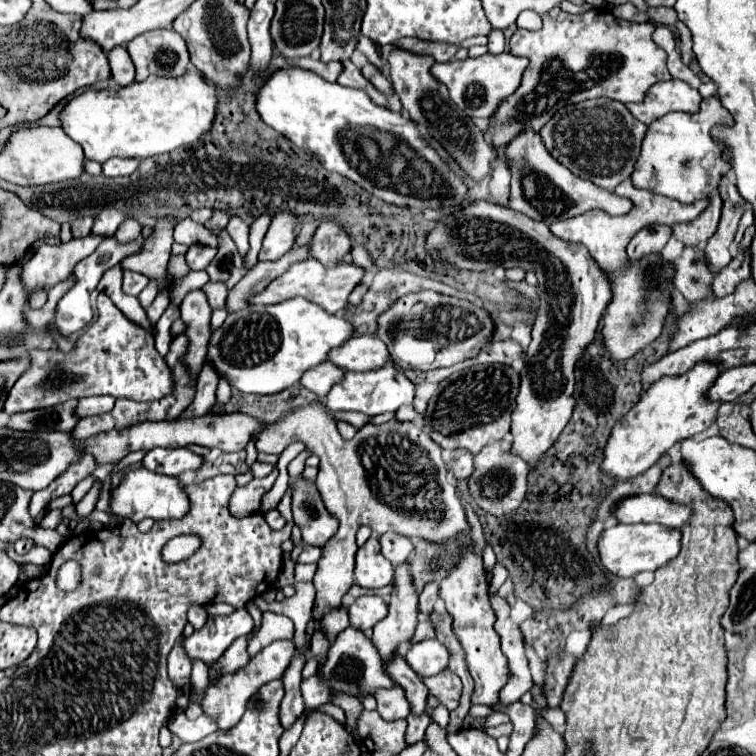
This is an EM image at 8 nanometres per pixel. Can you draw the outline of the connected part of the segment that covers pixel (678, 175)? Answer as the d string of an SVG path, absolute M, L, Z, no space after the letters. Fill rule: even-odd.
M719 97L701 101L701 109L695 115L669 113L649 125L639 159L633 171L633 185L639 189L657 191L659 195L677 199L681 203L693 203L705 199L723 175L729 173L731 163L723 157L723 145L711 137L715 125L733 125L731 113L721 105Z

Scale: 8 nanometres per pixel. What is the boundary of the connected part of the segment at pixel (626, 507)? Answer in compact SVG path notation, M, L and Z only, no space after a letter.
M649 493L623 499L613 515L619 523L661 523L665 527L683 527L691 517L691 507L673 503L659 493Z

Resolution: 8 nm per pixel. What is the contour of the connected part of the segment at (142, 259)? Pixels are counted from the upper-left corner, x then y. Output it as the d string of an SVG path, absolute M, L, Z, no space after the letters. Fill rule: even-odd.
M159 219L155 233L143 243L143 251L137 255L131 255L121 261L123 271L137 271L151 279L159 281L159 289L165 287L165 267L171 255L173 245L173 227L175 219Z

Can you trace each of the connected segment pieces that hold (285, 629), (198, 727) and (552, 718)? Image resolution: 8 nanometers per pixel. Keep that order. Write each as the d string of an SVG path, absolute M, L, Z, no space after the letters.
M265 611L261 629L249 639L249 655L251 657L257 655L259 649L267 647L269 643L273 643L277 639L291 639L291 637L293 637L293 623L283 615Z
M175 713L169 721L169 731L175 733L183 743L191 743L191 741L199 741L203 737L207 737L209 733L213 733L217 729L215 721L201 715L195 721L189 721L183 713Z
M545 709L545 719L557 729L557 732L563 734L565 731L565 714L561 709Z

